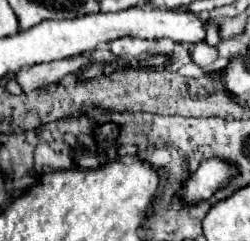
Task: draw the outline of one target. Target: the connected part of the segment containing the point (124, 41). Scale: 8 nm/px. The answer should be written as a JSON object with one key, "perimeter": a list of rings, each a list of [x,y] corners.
{"perimeter":[[[123,36],[123,38],[111,40],[109,46],[111,46],[111,52],[119,58],[137,58],[141,54],[149,54],[149,50],[155,50],[153,40],[141,40],[141,38],[133,38],[133,36]]]}

